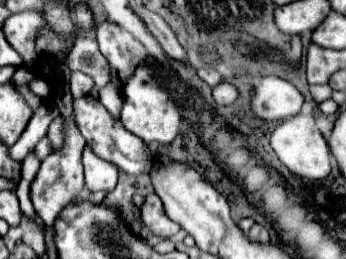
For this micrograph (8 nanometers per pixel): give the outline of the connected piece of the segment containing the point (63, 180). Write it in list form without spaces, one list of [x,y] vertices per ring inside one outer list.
[[[60,66],[60,72],[62,72],[64,76],[60,76],[60,78],[62,78],[62,88],[60,88],[60,98],[56,98],[56,104],[58,104],[60,116],[62,116],[62,120],[64,120],[64,144],[42,160],[38,174],[36,174],[36,178],[32,180],[32,184],[30,184],[30,200],[32,200],[34,212],[36,212],[38,218],[44,222],[44,228],[52,226],[54,220],[56,220],[56,216],[60,214],[60,210],[62,210],[70,200],[74,200],[76,196],[80,196],[82,190],[84,190],[82,148],[84,148],[86,140],[84,140],[84,136],[80,136],[80,130],[76,128],[76,120],[74,120],[72,94],[68,92],[68,76],[70,76],[70,70],[68,70],[68,66]]]

